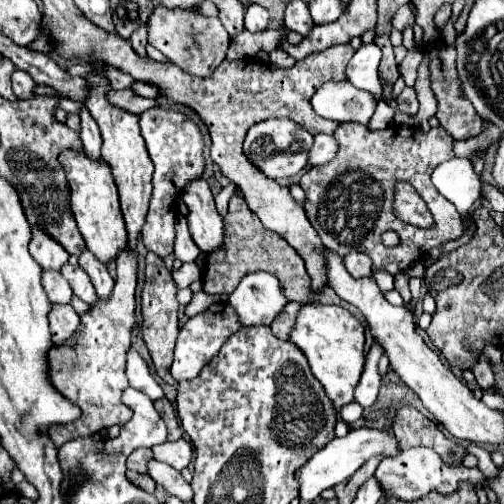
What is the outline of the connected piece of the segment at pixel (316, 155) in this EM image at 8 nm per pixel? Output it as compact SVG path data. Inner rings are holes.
M318 133L314 147L310 149L310 167L314 165L324 165L338 153L338 139L334 135L324 135Z

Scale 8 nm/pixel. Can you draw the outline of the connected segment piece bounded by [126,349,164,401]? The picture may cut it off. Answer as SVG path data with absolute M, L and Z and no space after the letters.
M130 349L130 353L128 353L126 373L128 373L130 387L146 393L152 401L164 397L164 391L162 391L162 387L156 383L156 379L150 375L150 369L148 369L146 361L144 361L134 349Z

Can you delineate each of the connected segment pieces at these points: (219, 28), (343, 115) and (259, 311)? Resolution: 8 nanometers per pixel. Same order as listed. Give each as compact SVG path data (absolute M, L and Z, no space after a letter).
M156 7L148 21L148 43L162 51L180 69L186 69L188 73L194 73L198 77L208 77L226 59L230 35L226 33L218 17Z
M326 81L310 103L320 117L338 123L354 121L360 125L368 125L378 105L372 93L354 87L350 81Z
M258 271L240 281L238 289L230 295L230 305L234 305L242 325L270 325L288 305L288 299L278 277Z

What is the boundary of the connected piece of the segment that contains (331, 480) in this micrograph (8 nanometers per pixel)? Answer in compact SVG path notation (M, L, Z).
M354 429L346 437L334 437L324 449L316 451L302 467L296 469L294 477L300 483L300 499L302 501L316 501L320 499L320 493L324 489L330 489L354 475L358 467L362 467L372 455L384 455L392 457L398 453L398 441L394 439L392 433L378 431L378 429Z

